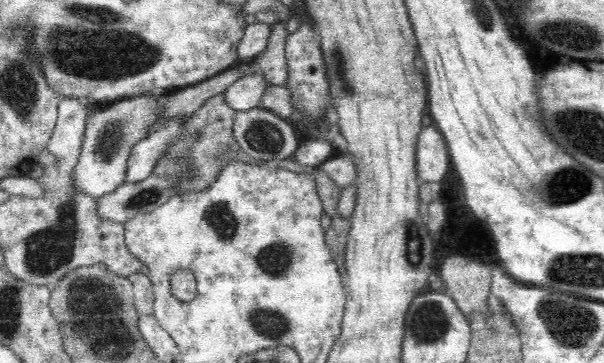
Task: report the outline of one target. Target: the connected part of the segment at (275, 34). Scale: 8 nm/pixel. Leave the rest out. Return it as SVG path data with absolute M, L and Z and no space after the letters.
M282 22L270 24L270 37L267 46L254 58L242 61L238 66L245 69L244 76L260 75L268 83L277 86L284 85L288 79L287 57L285 43L288 37Z

